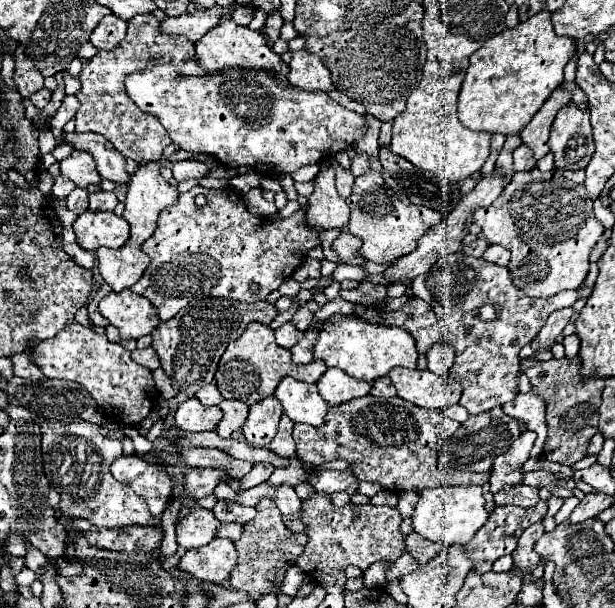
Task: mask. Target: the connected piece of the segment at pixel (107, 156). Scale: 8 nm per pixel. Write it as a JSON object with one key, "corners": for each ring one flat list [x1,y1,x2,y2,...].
{"corners":[[66,134,66,140,76,150,86,150,94,156,98,164,98,172,102,178,126,184,130,182,130,174,126,172,126,158,114,150,114,146,100,134]]}

